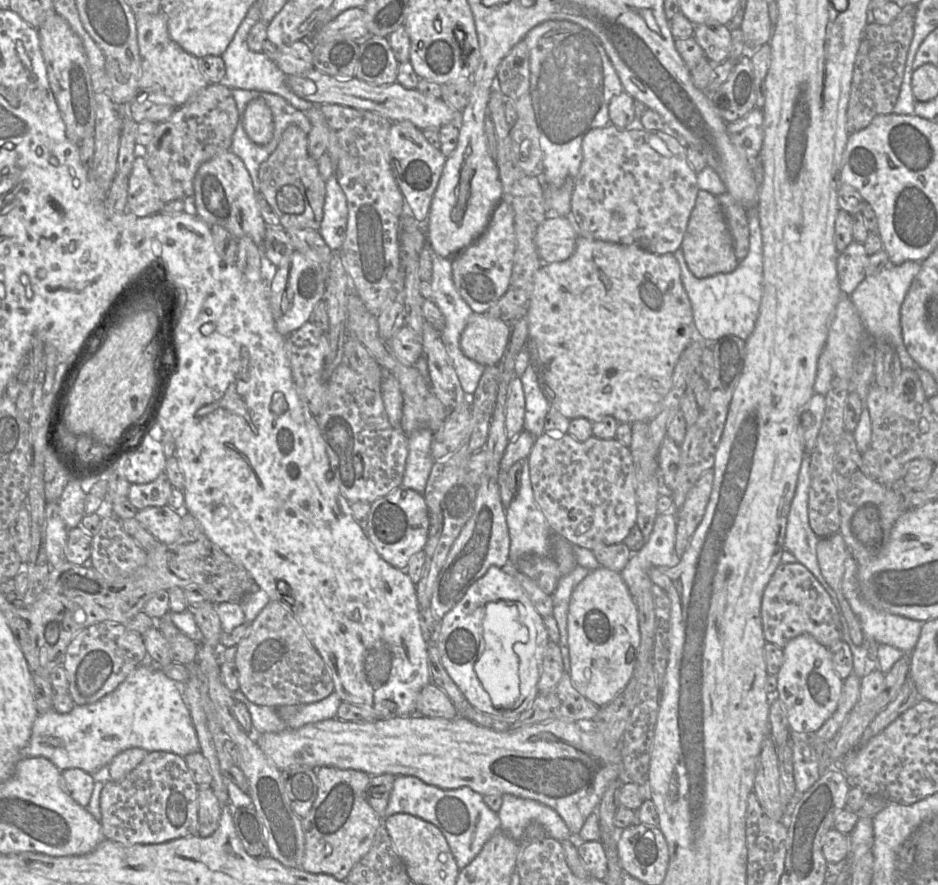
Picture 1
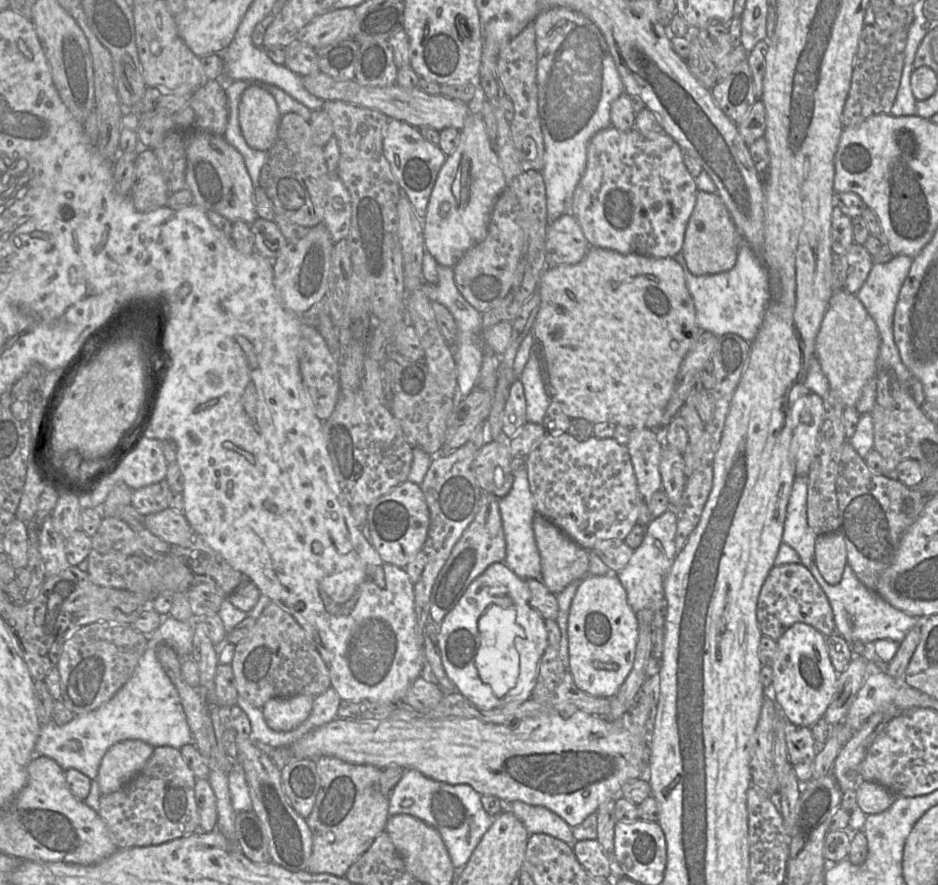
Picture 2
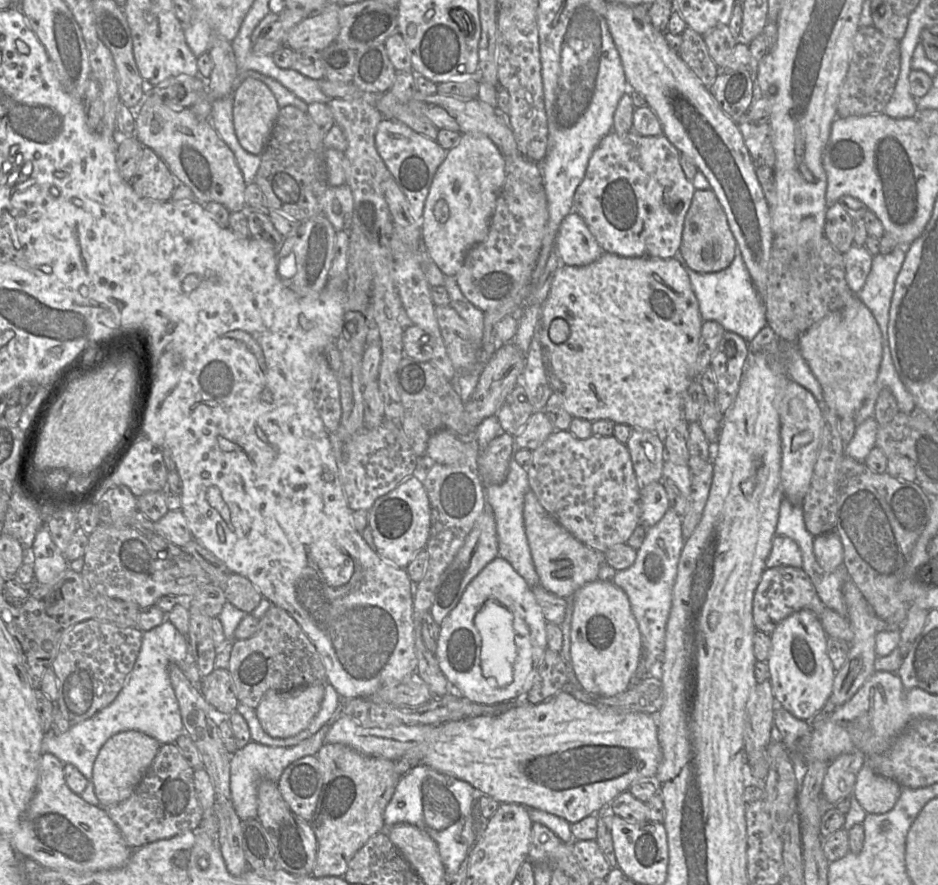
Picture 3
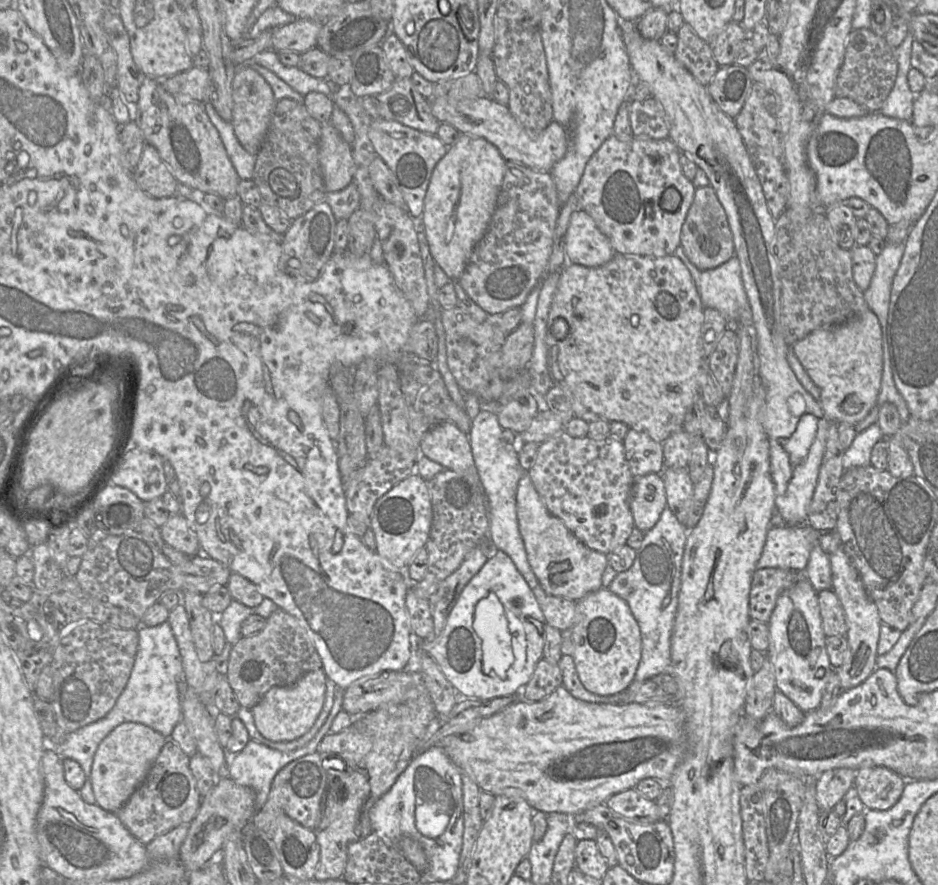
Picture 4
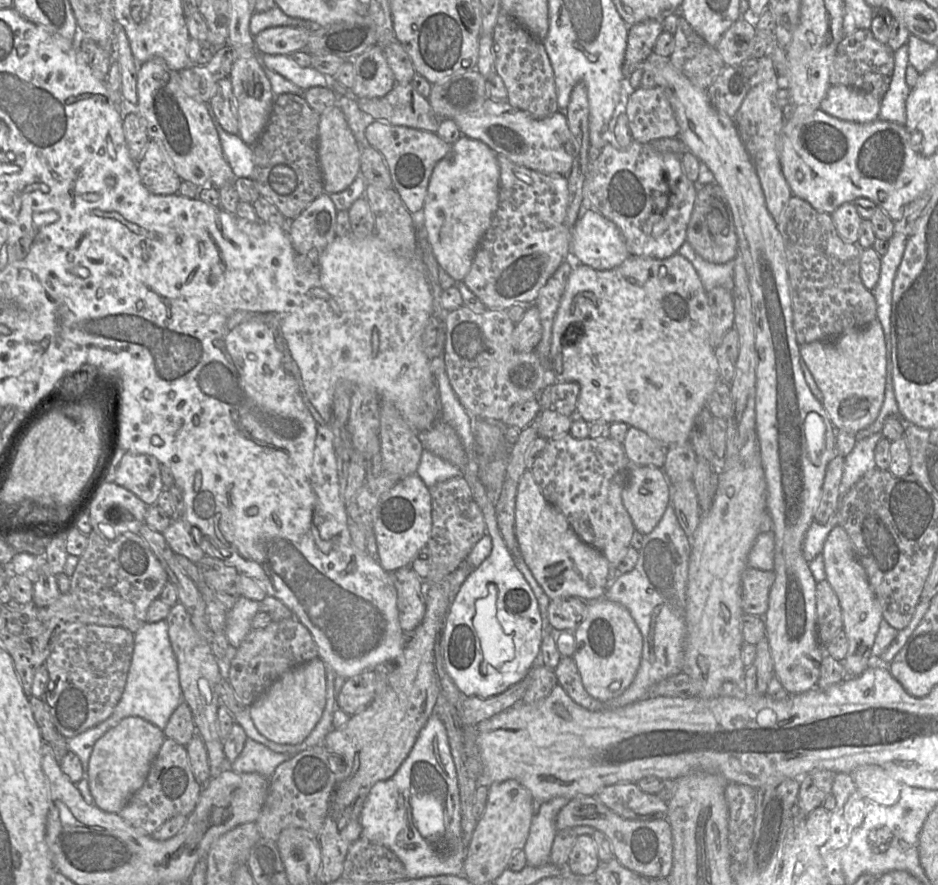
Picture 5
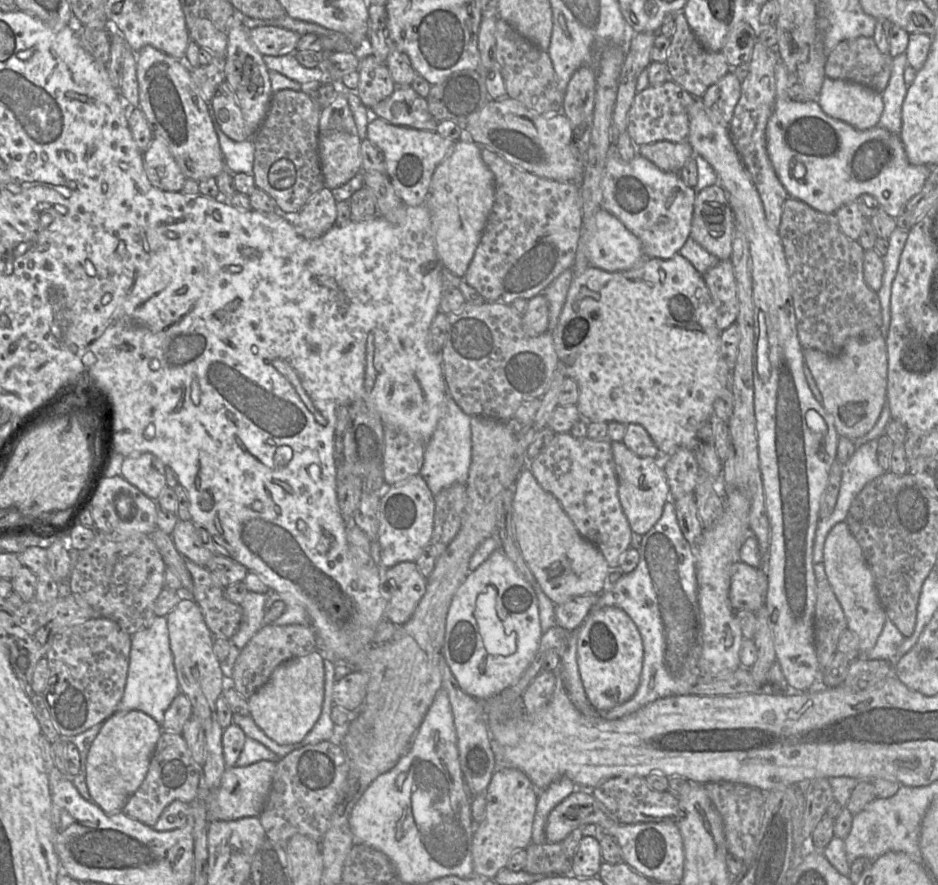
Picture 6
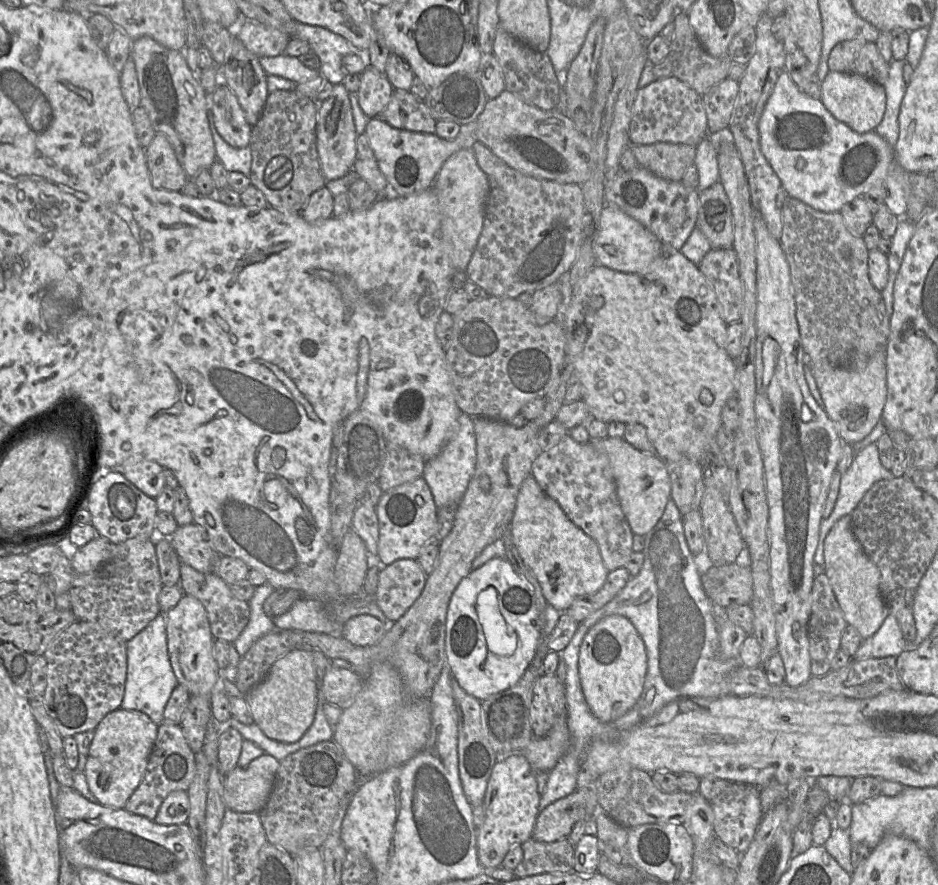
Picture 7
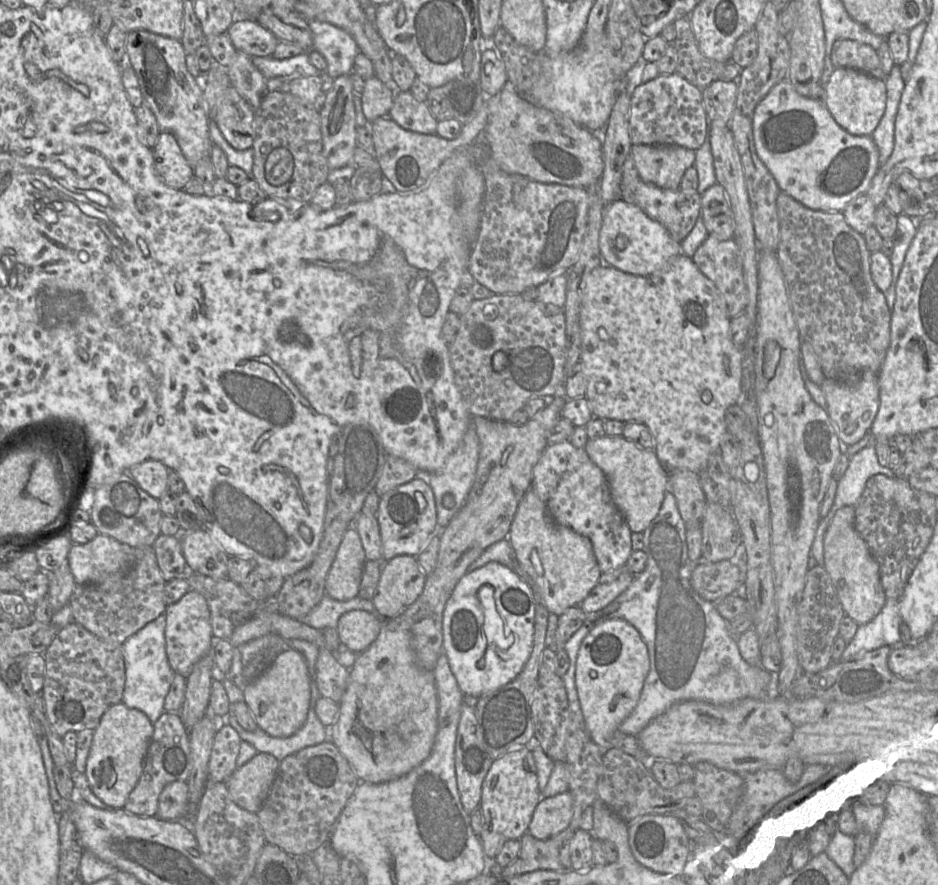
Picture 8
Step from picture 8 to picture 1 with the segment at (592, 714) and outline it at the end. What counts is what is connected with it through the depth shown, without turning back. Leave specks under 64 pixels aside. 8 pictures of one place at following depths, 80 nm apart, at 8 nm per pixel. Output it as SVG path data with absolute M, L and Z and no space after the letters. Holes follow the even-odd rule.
M600 566L591 570L582 579L570 599L567 628L572 683L583 696L597 706L603 707L610 703L631 680L640 646L637 606L620 572Z

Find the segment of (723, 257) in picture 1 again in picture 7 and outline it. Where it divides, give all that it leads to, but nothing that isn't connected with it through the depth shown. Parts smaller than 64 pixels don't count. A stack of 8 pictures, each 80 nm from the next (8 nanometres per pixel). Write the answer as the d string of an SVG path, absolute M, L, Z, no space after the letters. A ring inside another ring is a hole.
M719 181L699 193L696 227L709 241L712 249L733 248L733 216Z

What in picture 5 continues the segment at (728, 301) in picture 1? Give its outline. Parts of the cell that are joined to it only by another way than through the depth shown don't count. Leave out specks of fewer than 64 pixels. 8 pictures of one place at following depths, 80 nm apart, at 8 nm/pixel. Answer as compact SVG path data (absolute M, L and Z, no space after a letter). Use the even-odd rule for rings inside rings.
M687 241L682 244L677 253L694 267L706 292L720 286L733 289L733 261L723 264L710 263L701 258Z

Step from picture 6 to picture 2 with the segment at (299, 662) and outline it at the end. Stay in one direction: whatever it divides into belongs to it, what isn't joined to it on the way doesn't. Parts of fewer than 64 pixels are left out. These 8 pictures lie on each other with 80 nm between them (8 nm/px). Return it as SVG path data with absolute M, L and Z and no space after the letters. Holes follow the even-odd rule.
M297 695L268 700L262 707L267 726L276 732L292 731L308 718L314 698L311 695Z

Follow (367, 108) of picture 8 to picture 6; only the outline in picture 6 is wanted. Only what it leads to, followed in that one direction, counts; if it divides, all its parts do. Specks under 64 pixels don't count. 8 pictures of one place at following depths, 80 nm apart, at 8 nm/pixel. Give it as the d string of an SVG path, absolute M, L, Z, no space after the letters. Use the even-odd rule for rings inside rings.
M368 51L360 53L357 70L359 84L356 93L368 109L389 97L397 86L386 63L379 61Z

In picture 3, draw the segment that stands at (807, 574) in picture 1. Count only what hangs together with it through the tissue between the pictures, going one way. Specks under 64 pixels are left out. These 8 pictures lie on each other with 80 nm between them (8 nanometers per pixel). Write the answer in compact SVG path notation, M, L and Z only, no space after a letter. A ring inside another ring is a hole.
M790 566L766 568L754 592L752 607L753 623L757 630L770 636L776 626L793 613L804 609L810 610L820 620L820 615L825 608L826 606L817 595L809 576L802 568Z

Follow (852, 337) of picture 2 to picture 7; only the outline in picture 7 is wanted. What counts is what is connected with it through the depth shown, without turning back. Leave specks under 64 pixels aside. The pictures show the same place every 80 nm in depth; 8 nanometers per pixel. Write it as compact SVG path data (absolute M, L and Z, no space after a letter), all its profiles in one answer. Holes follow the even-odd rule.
M885 349L868 360L856 360L848 367L811 364L811 373L824 402L824 410L834 422L843 443L854 444L870 434L881 421L887 395Z

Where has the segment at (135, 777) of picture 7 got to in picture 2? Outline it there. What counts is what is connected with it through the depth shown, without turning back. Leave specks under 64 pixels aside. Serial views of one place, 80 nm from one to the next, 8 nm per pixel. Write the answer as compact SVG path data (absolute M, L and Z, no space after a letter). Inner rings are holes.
M137 739L122 740L112 745L102 757L96 777L101 794L115 792L128 784L142 770L153 749Z

